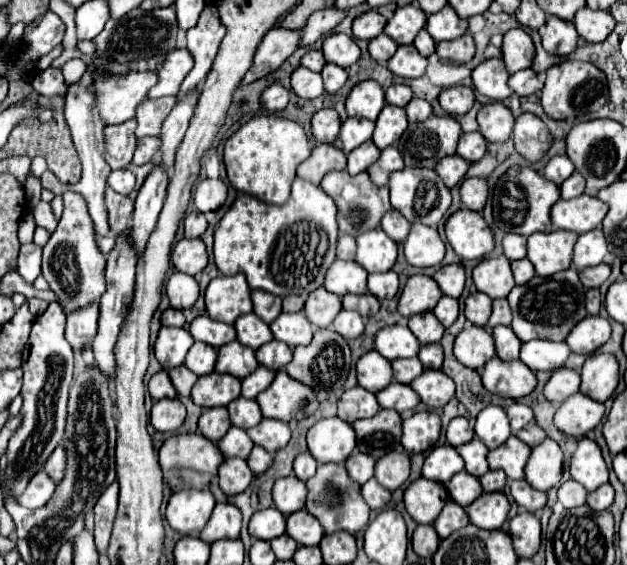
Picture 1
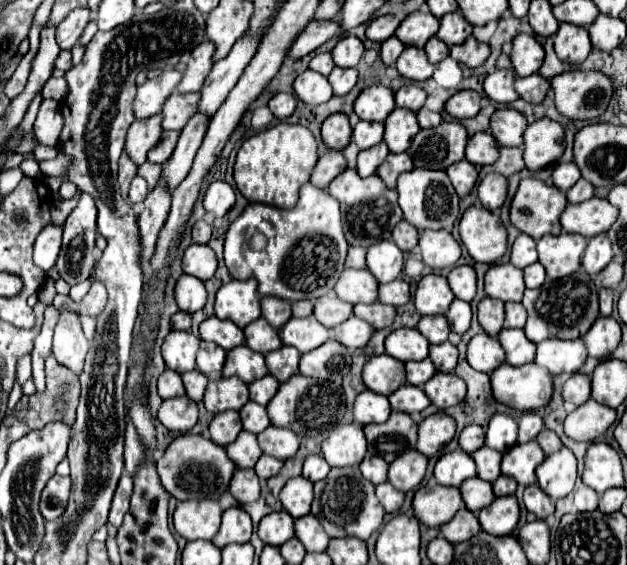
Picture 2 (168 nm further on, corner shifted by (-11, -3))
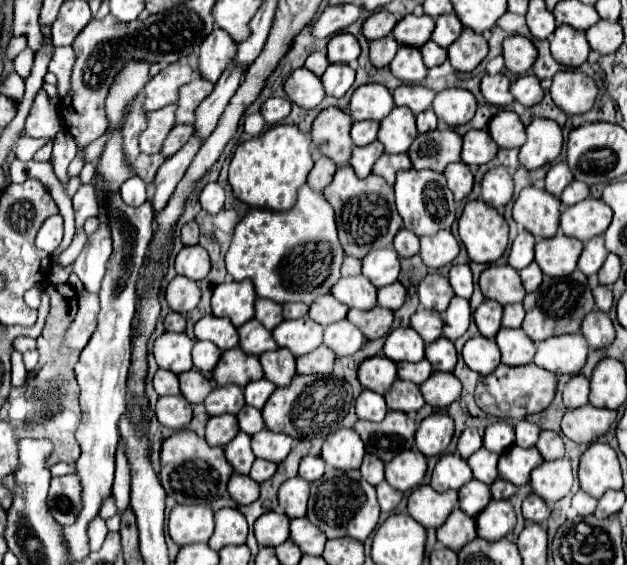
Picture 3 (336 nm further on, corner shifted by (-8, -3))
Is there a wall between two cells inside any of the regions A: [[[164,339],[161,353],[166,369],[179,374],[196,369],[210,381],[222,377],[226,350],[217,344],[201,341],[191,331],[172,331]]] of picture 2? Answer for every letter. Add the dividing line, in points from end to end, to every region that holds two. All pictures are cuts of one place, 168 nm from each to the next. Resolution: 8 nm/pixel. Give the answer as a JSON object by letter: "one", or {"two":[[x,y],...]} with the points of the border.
{"A":{"two":[[202,341],[195,355],[196,368]]}}

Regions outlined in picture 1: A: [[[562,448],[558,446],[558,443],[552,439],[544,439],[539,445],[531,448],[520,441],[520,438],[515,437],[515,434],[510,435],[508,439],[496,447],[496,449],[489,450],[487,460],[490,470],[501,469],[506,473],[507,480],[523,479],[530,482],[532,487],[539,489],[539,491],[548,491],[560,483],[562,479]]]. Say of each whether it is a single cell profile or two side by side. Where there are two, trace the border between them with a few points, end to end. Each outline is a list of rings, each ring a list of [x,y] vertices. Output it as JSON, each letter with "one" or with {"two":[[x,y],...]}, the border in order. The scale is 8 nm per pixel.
{"A":{"two":[[531,448],[523,467],[523,475],[525,477]]}}

